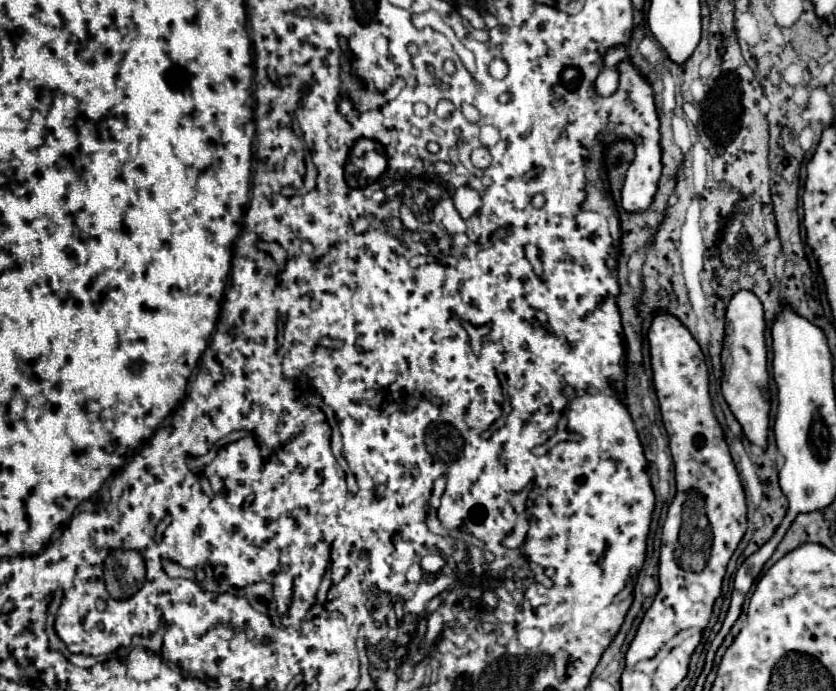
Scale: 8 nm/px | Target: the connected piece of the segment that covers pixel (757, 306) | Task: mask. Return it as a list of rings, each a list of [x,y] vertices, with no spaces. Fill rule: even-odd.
[[[737,291],[727,305],[725,341],[721,361],[727,365],[721,379],[721,393],[743,427],[745,437],[759,447],[767,447],[769,433],[769,373],[765,347],[763,305],[751,291]]]

